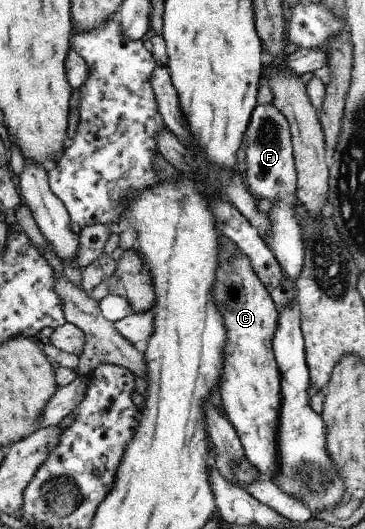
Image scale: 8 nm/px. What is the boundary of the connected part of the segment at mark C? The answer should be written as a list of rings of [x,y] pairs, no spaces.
[[[240,249],[218,264],[212,295],[218,305],[218,311],[222,313],[226,330],[224,367],[222,367],[224,373],[222,373],[222,385],[220,385],[224,416],[241,439],[246,459],[264,478],[270,478],[273,481],[278,471],[277,427],[282,401],[280,372],[273,352],[273,337],[278,327],[280,309],[256,275],[249,257]]]

